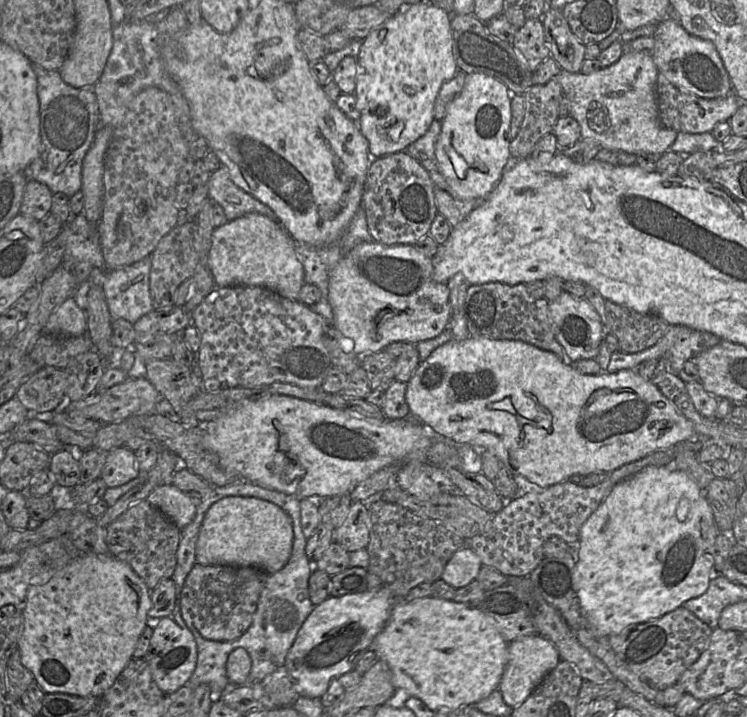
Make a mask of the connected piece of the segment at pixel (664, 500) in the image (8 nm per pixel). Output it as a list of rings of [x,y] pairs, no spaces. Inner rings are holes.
[[[646,466],[639,472],[616,484],[599,507],[590,515],[580,530],[580,539],[575,546],[575,568],[573,572],[573,587],[584,612],[587,628],[598,637],[609,637],[619,634],[630,625],[647,622],[675,610],[684,602],[699,597],[708,588],[714,575],[714,550],[719,530],[715,523],[713,511],[695,481],[684,471],[672,466]],[[686,498],[690,509],[685,520],[679,520],[676,509],[679,501]]]

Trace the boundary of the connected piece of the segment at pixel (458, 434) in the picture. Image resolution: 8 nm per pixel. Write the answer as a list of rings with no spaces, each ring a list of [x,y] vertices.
[[[470,336],[463,341],[454,339],[448,341],[436,348],[426,360],[419,364],[406,383],[405,401],[410,411],[409,417],[420,421],[440,438],[453,440],[461,445],[470,445],[478,450],[492,452],[511,474],[524,477],[532,488],[547,488],[565,482],[575,475],[610,473],[623,465],[641,460],[654,452],[675,447],[697,436],[692,422],[681,414],[653,382],[643,379],[636,373],[636,370],[623,369],[615,373],[602,371],[597,375],[585,375],[577,371],[567,359],[562,360],[550,351],[520,340],[498,340]]]

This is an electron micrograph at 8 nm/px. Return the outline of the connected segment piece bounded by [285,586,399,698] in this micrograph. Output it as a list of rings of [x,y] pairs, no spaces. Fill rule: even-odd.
[[[382,586],[377,591],[329,596],[314,606],[285,659],[285,667],[298,695],[320,698],[333,678],[353,670],[358,659],[386,625],[392,607],[398,600],[390,589]]]

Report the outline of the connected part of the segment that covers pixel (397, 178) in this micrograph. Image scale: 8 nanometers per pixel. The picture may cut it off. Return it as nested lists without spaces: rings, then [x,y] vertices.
[[[405,151],[372,159],[364,184],[362,206],[371,237],[374,241],[388,246],[416,245],[429,234],[431,224],[438,214],[429,172]]]

